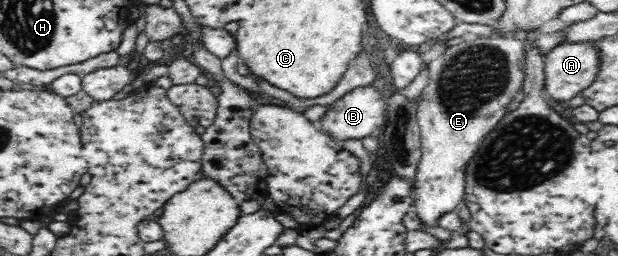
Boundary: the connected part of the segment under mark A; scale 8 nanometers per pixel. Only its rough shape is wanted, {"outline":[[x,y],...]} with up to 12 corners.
{"outline":[[596,42],[544,56],[545,93],[571,100],[594,83]]}

